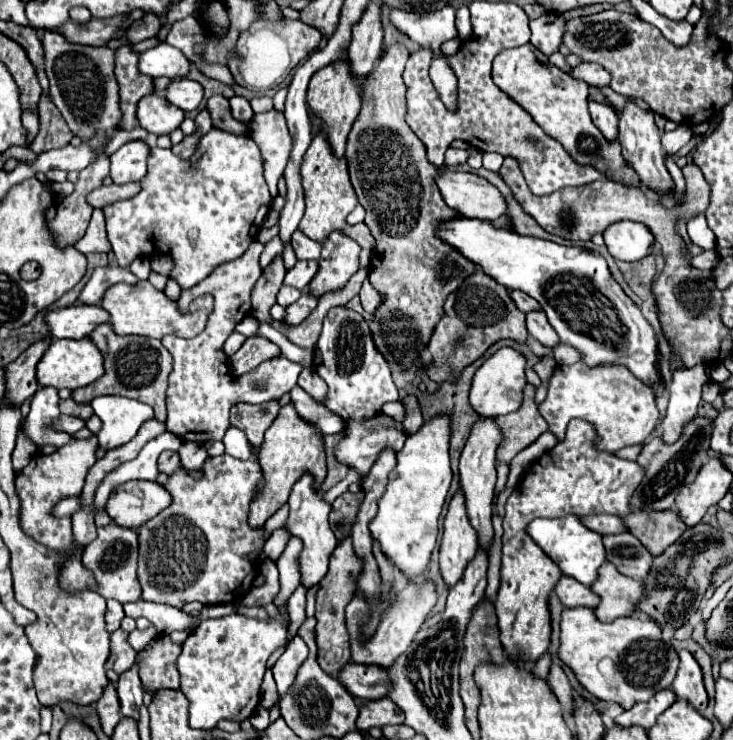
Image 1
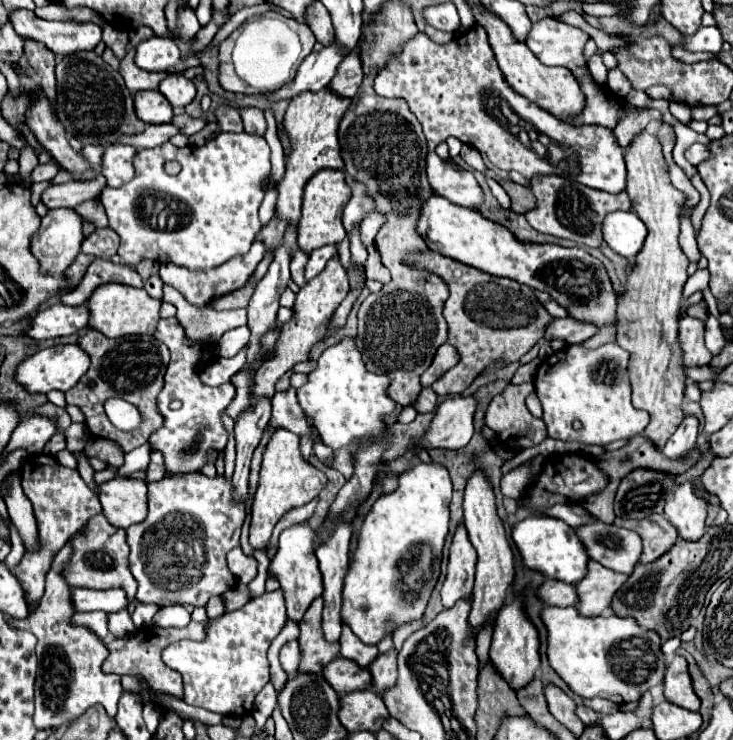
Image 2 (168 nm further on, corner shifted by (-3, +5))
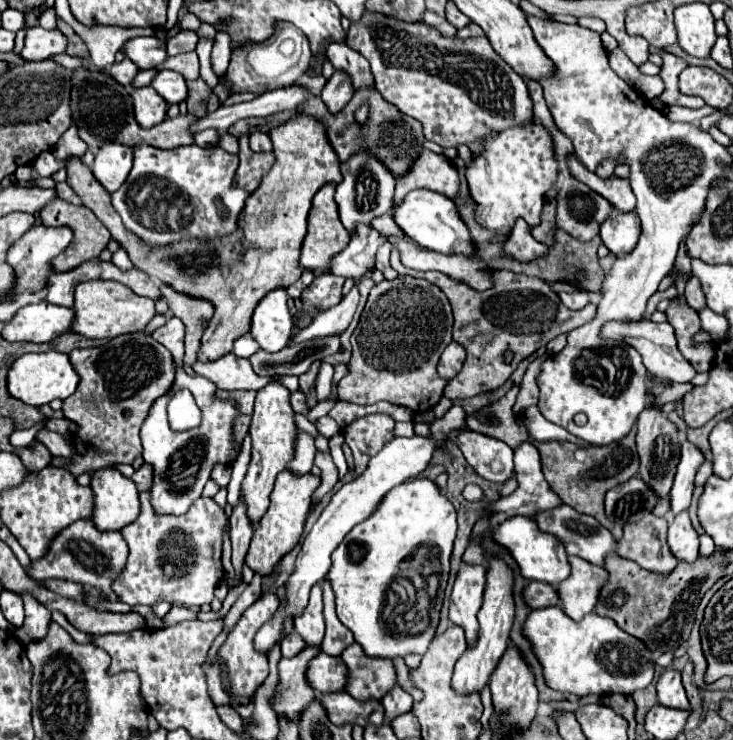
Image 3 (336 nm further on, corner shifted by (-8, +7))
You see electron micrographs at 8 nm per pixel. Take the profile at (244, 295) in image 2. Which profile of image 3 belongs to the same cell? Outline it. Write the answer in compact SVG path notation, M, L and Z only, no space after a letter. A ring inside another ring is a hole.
M162 283L162 295L168 299L168 307L172 311L172 315L176 315L178 319L182 319L182 323L186 325L186 355L184 355L184 363L186 365L194 365L198 361L198 351L200 351L200 337L202 337L202 327L200 321L202 317L212 317L214 313L214 305L208 299L202 297L192 297L186 293L180 293L176 289L172 289L170 285Z

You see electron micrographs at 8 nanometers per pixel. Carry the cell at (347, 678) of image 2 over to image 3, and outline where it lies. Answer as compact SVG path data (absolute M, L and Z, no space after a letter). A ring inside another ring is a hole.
M318 653L306 673L310 685L320 691L342 691L346 687L346 663L342 663L342 657L332 657L326 653Z

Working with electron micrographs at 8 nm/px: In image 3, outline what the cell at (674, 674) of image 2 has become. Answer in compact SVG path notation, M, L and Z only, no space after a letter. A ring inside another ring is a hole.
M668 669L656 683L658 689L658 703L664 707L674 707L674 709L690 709L686 691L682 687L682 677L680 671Z

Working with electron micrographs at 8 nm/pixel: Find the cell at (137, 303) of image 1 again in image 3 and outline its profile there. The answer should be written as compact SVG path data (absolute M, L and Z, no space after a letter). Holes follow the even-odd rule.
M94 281L80 283L76 287L76 303L74 303L74 325L72 331L86 335L90 339L112 339L124 333L144 331L150 319L156 315L156 307L152 299L134 295L126 285L118 281Z

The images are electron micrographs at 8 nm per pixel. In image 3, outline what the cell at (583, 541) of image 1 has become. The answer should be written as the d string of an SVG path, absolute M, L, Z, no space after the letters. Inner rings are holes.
M508 517L504 523L498 525L498 529L494 531L494 539L498 543L502 543L504 547L510 549L512 557L516 559L516 563L520 565L520 571L526 579L532 581L542 581L542 583L550 583L554 587L558 587L564 579L570 577L570 563L568 563L568 555L566 549L562 547L560 539L554 537L552 533L544 533L538 529L538 525L534 523L532 517Z

